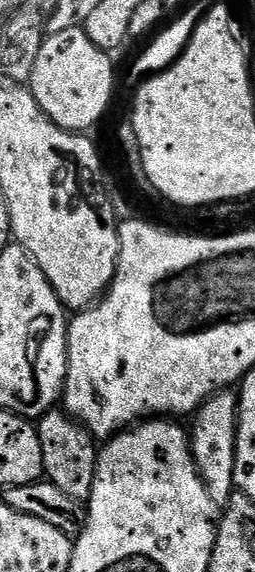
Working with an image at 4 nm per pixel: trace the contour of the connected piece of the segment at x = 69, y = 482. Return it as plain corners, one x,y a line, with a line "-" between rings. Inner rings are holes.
56,408
44,414
38,419
37,429
41,440
41,456
46,481
61,488
61,492
65,492
65,496
69,496
74,502
86,503
93,492
93,480
99,459
95,435
90,434
63,408

